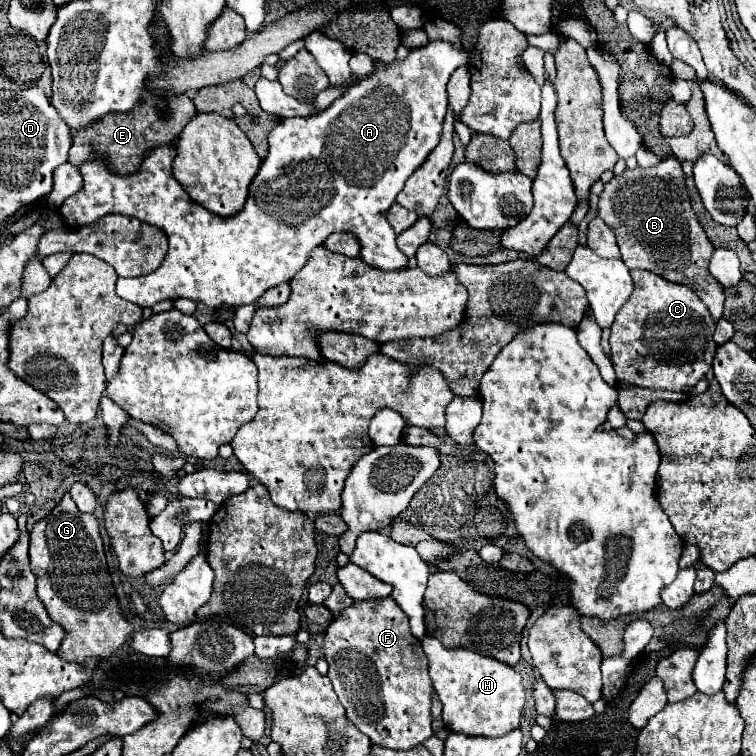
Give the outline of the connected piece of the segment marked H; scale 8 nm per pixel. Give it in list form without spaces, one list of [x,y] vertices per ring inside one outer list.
[[[429,635],[421,641],[421,645],[429,659],[429,675],[443,703],[443,723],[449,727],[449,731],[463,735],[501,737],[521,727],[525,689],[521,675],[511,665],[469,649],[447,649],[439,643],[439,639]]]

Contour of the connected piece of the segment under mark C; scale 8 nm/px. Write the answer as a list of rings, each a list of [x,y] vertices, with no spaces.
[[[635,269],[631,271],[635,291],[629,297],[629,301],[617,311],[615,321],[611,325],[611,363],[617,375],[619,383],[637,385],[645,389],[669,389],[669,391],[691,391],[711,369],[713,355],[717,349],[717,343],[713,341],[715,321],[703,301],[695,295],[693,289],[671,283],[651,271]]]

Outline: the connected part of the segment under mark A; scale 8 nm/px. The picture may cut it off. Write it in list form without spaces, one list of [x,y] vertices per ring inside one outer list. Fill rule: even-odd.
[[[431,41],[425,47],[411,49],[405,59],[377,63],[377,75],[369,75],[369,79],[361,79],[361,83],[355,79],[351,87],[345,87],[345,95],[337,97],[325,111],[319,111],[309,119],[283,119],[269,133],[269,155],[261,161],[261,167],[249,185],[243,209],[231,217],[207,211],[177,185],[177,179],[171,173],[177,155],[173,143],[145,151],[143,161],[133,175],[115,175],[103,155],[93,151],[93,159],[79,165],[83,187],[73,197],[65,199],[57,213],[71,229],[97,223],[97,219],[103,219],[109,213],[119,213],[165,231],[169,251],[161,267],[145,277],[117,279],[117,295],[139,307],[153,307],[157,301],[177,297],[187,297],[195,303],[205,303],[207,307],[255,303],[267,289],[289,283],[303,269],[307,255],[331,233],[339,231],[349,231],[359,237],[361,259],[365,259],[365,263],[385,271],[403,269],[407,267],[407,257],[399,251],[397,235],[381,211],[387,211],[395,203],[405,181],[437,147],[447,113],[447,81],[451,73],[463,65],[469,65],[467,49],[459,49],[445,41]]]

